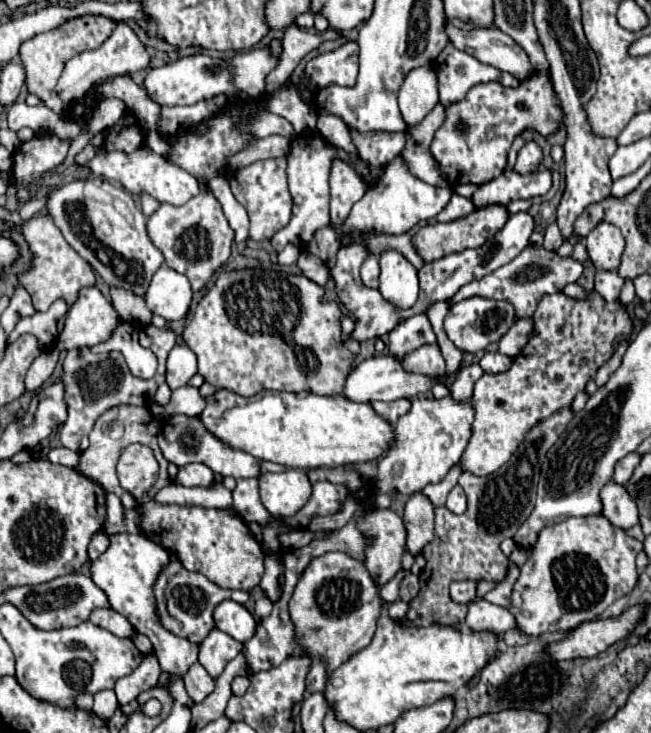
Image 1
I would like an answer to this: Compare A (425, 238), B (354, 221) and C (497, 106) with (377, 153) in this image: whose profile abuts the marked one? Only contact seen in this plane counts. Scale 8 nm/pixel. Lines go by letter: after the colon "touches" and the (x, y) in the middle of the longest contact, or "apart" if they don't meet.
A: apart
B: touches (390, 161)
C: apart

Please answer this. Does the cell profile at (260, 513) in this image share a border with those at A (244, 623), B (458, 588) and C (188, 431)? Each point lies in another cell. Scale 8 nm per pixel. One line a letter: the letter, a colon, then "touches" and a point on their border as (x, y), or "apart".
A: apart
B: apart
C: touches (247, 477)

